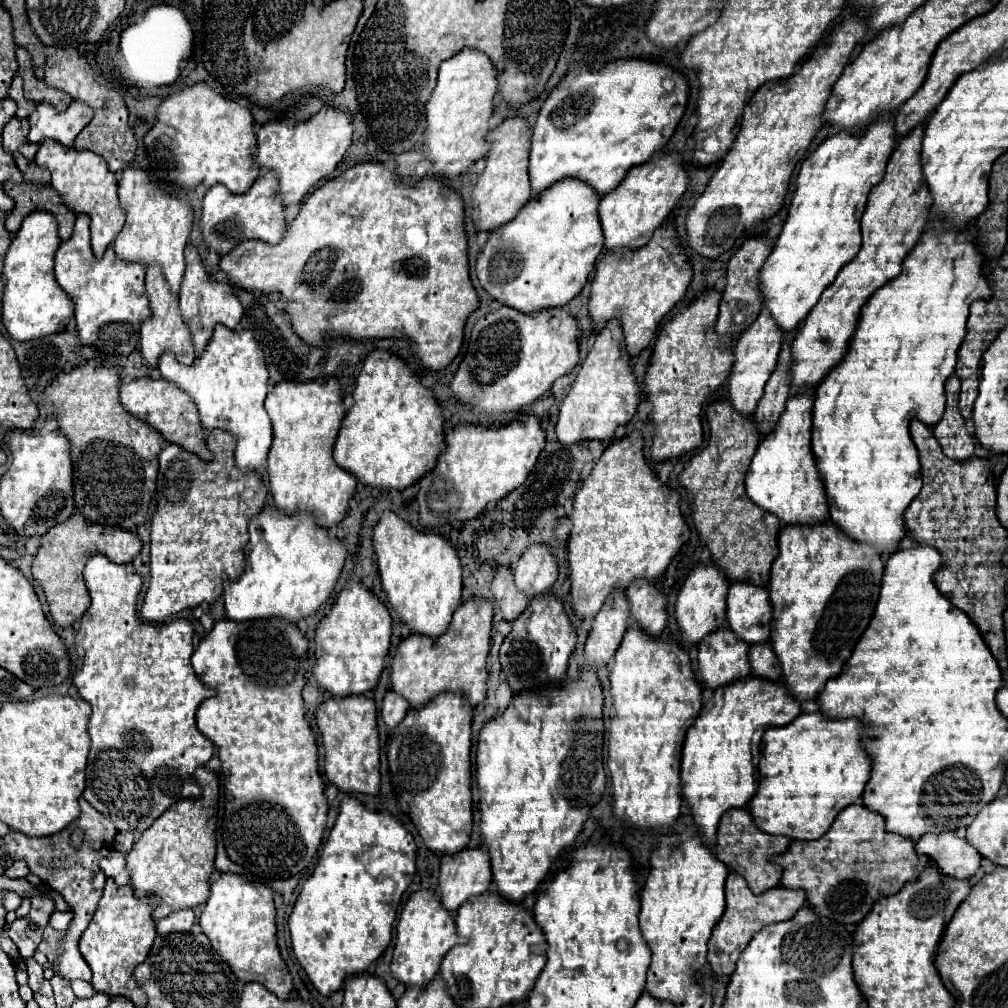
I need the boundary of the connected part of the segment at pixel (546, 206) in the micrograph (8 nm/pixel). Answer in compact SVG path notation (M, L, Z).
M560 182L560 186L552 186L552 190L536 198L536 202L528 202L512 222L490 232L486 246L478 254L476 274L482 288L494 300L522 314L536 314L546 308L566 306L584 288L604 246L600 220L596 214L598 202L600 198L596 198L596 194L592 194L592 190L588 190L588 186L582 182Z

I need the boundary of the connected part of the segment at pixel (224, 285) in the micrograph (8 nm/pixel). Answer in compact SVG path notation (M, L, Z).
M190 244L186 246L186 274L184 274L182 288L180 288L180 314L182 314L182 320L190 328L196 358L206 350L206 346L212 338L214 326L222 324L222 326L234 330L242 318L242 306L234 294L234 288L228 282L216 282L214 278L210 278L206 274L206 268L202 264L198 250Z

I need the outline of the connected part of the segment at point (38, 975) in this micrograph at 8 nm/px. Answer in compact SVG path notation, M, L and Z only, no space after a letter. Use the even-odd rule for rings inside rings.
M28 958L26 966L28 966L28 986L32 988L32 992L38 992L44 982L44 976L42 976L44 968L34 958Z

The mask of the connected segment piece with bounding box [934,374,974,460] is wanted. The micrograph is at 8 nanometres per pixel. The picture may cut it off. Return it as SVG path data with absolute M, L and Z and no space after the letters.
M952 374L952 378L946 380L946 412L942 420L934 426L934 436L948 458L966 460L974 454L974 436L968 434L966 420L960 414L958 392L960 378Z

